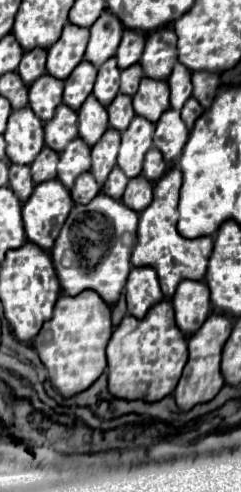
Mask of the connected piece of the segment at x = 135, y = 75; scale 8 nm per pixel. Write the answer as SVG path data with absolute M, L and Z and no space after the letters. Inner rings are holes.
M133 64L133 66L125 68L125 70L121 70L121 92L133 96L137 92L137 88L139 88L141 78L143 78L143 70L141 70L139 64Z

